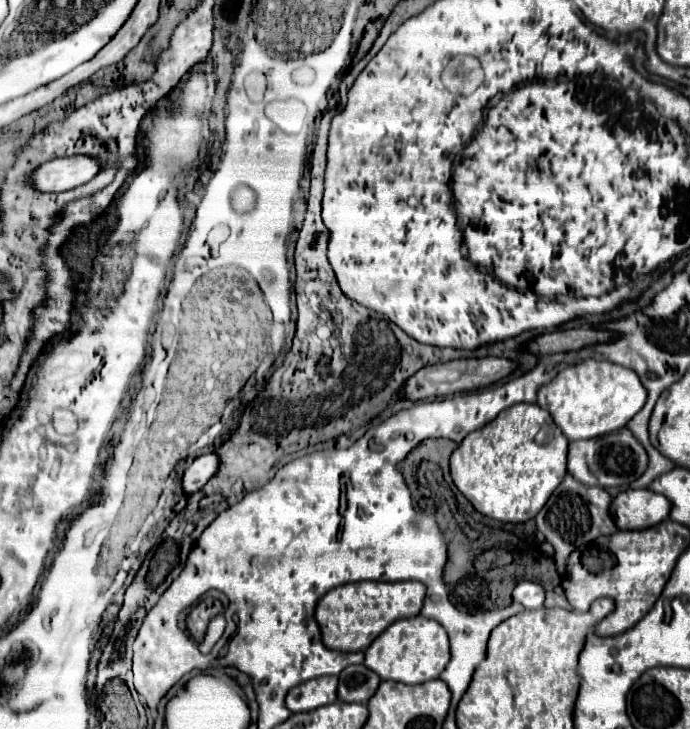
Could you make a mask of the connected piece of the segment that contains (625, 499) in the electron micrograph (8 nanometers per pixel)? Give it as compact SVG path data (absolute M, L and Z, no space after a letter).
M628 488L612 500L610 512L618 530L644 530L668 518L670 502L656 492Z

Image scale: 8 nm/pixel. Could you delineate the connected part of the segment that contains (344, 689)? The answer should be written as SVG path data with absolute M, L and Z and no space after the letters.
M364 664L348 666L338 674L338 700L366 704L368 698L376 692L380 678L370 672Z

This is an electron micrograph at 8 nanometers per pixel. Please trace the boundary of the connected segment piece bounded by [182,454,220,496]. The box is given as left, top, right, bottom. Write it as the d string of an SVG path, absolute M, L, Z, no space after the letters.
M206 454L206 456L200 456L196 458L184 472L182 476L182 492L186 496L198 492L210 476L214 476L214 472L218 470L218 456L216 454Z

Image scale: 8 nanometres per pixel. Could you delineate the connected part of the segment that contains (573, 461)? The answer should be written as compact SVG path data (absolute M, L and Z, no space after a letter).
M620 428L618 432L594 438L594 440L576 440L568 444L568 464L566 470L578 482L586 486L628 486L636 480L648 466L648 456L642 444L630 434L628 428Z

